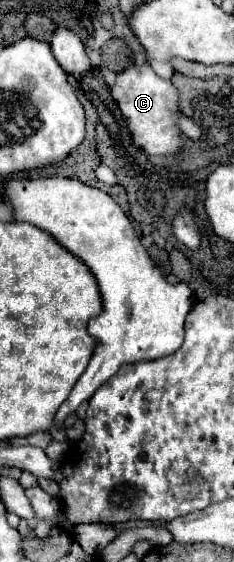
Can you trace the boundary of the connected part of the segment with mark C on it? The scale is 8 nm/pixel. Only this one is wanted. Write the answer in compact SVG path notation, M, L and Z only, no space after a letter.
M131 66L117 76L115 86L111 88L113 98L119 104L121 114L127 120L133 142L143 148L147 154L175 154L181 148L181 130L175 120L177 90L169 80L159 78L151 66Z

